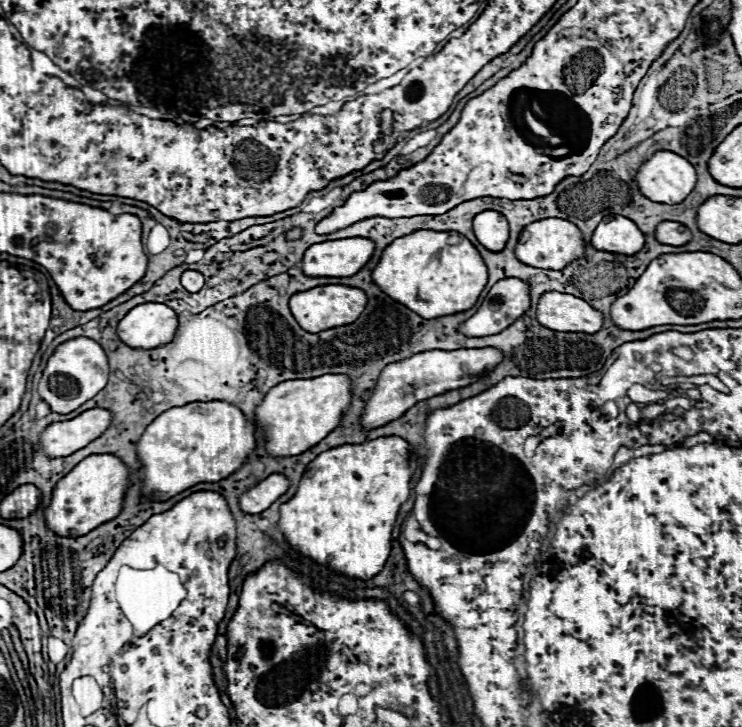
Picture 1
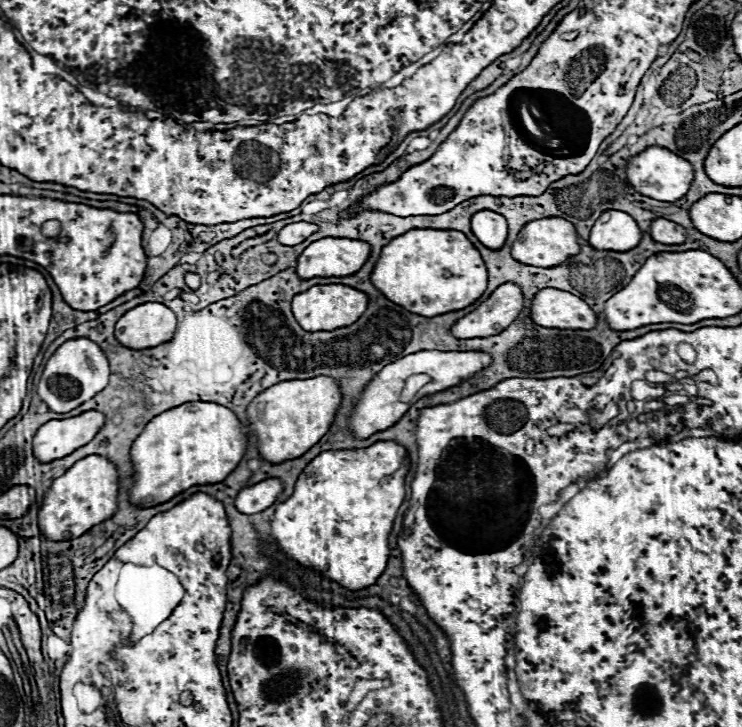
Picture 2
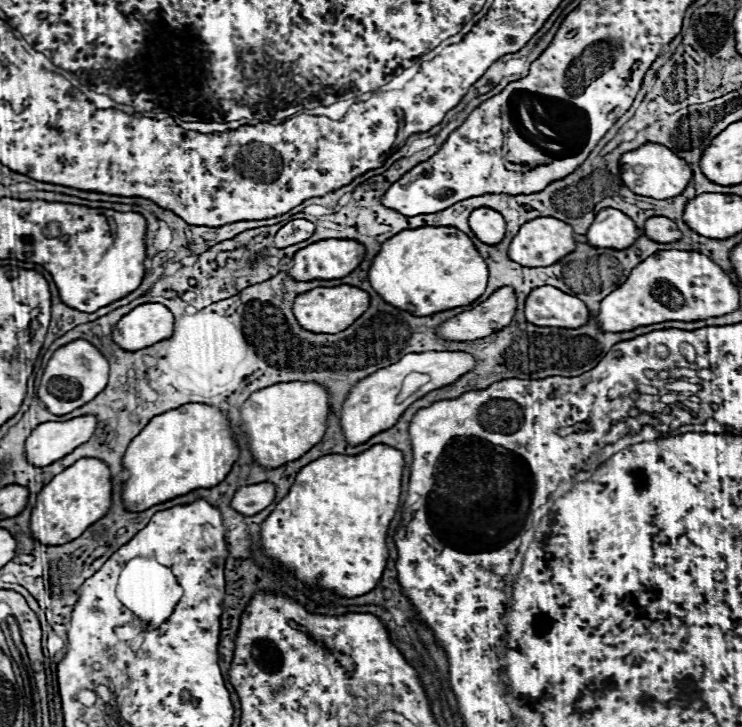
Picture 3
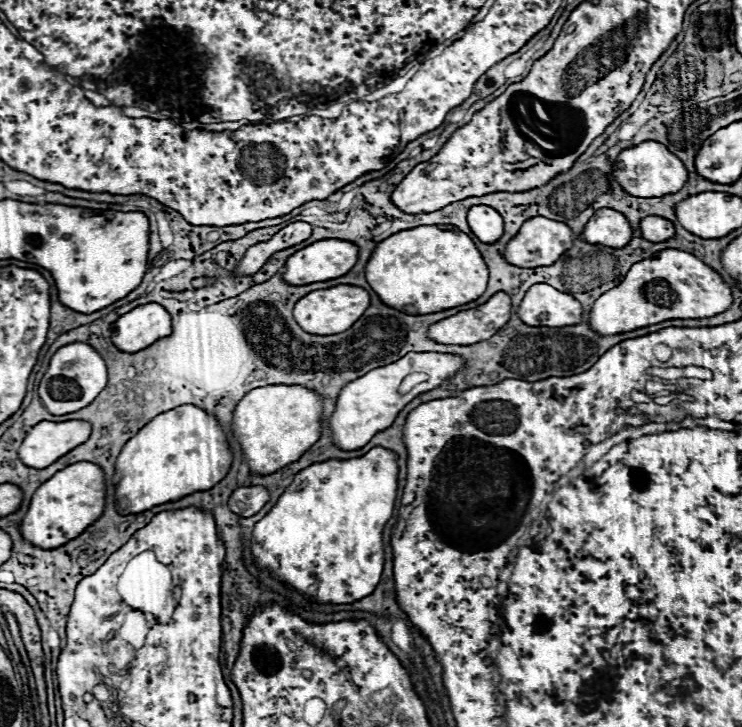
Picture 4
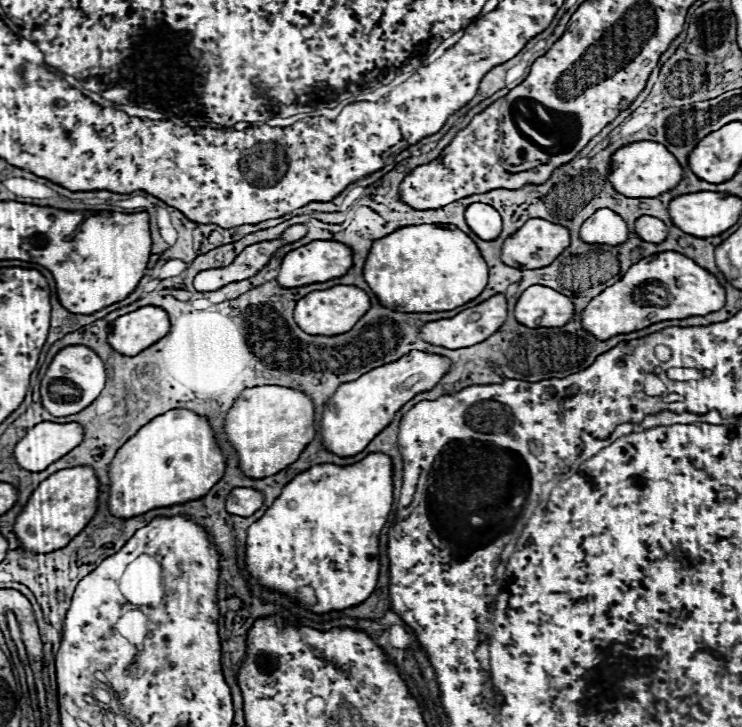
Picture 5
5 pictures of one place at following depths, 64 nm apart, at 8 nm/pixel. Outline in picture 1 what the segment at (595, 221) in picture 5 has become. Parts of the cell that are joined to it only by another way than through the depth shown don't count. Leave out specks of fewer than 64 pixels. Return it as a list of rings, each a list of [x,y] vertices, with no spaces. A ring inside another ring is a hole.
[[[614,216],[604,218],[598,224],[590,242],[596,250],[632,256],[632,252],[640,252],[640,248],[644,246],[644,234],[632,220],[624,216]]]

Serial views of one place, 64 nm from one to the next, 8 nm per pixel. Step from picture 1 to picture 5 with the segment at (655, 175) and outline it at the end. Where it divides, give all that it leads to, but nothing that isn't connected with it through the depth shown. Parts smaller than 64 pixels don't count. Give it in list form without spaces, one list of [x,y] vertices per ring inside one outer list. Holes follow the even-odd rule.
[[[642,140],[642,142],[622,146],[612,156],[608,180],[612,182],[612,186],[620,194],[624,194],[628,198],[656,198],[656,196],[660,196],[660,194],[664,194],[664,192],[668,192],[680,184],[682,166],[660,142]]]

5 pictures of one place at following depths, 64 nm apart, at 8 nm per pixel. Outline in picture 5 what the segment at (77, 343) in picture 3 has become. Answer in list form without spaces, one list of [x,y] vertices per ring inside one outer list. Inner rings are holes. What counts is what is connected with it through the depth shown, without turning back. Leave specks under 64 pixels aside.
[[[82,344],[66,346],[52,358],[46,376],[42,378],[40,384],[42,404],[52,416],[78,414],[98,398],[98,394],[104,390],[104,384],[106,384],[106,370],[98,354]]]

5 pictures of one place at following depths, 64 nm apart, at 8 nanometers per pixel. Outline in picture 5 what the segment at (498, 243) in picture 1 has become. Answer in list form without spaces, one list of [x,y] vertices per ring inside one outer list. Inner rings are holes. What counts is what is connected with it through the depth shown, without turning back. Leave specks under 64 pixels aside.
[[[470,204],[466,208],[466,222],[482,240],[496,240],[502,230],[500,214],[488,204]]]

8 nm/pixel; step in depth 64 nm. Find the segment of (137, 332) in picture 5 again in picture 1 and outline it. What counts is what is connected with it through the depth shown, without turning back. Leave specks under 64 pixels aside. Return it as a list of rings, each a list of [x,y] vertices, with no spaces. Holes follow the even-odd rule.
[[[146,302],[132,308],[118,324],[118,336],[130,348],[152,350],[168,344],[178,326],[176,312],[158,302]]]

